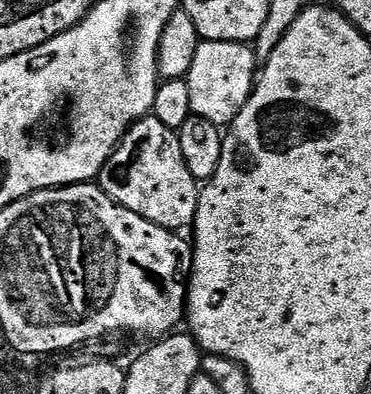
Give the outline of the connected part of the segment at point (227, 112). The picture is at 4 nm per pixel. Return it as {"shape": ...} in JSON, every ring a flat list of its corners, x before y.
{"shape":[[202,41,197,46,195,63,191,63,187,78,191,87,193,116,222,127,232,125,253,93,258,76,257,54,248,44,239,41]]}

